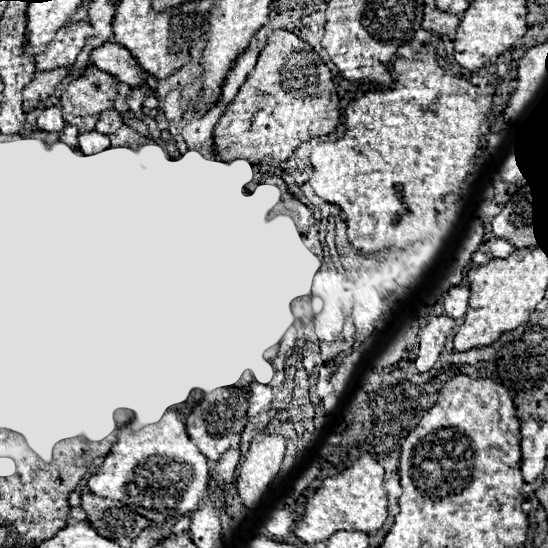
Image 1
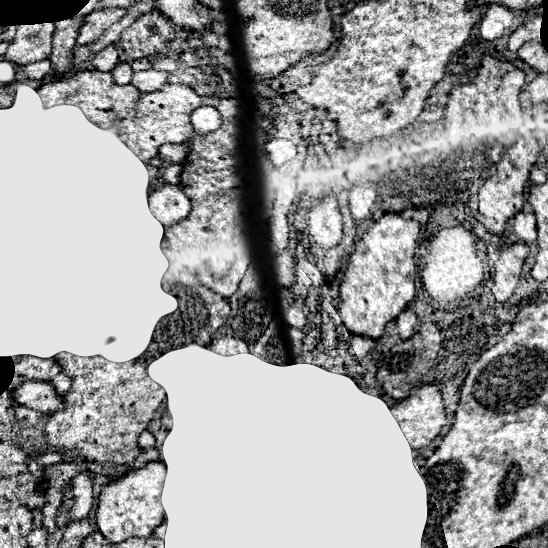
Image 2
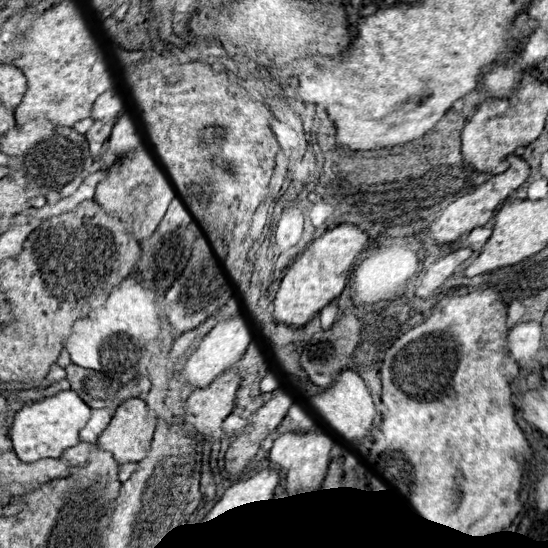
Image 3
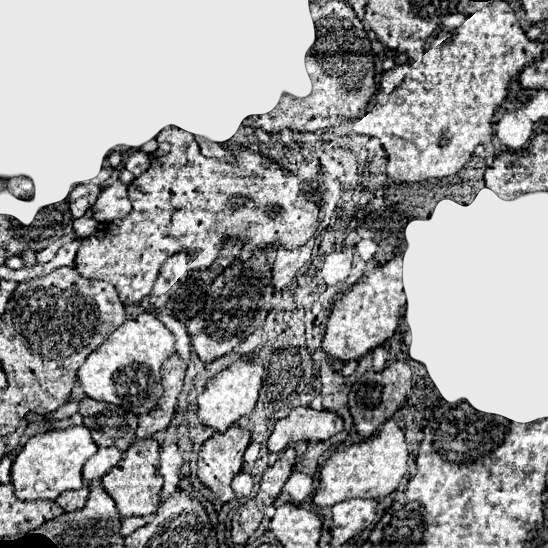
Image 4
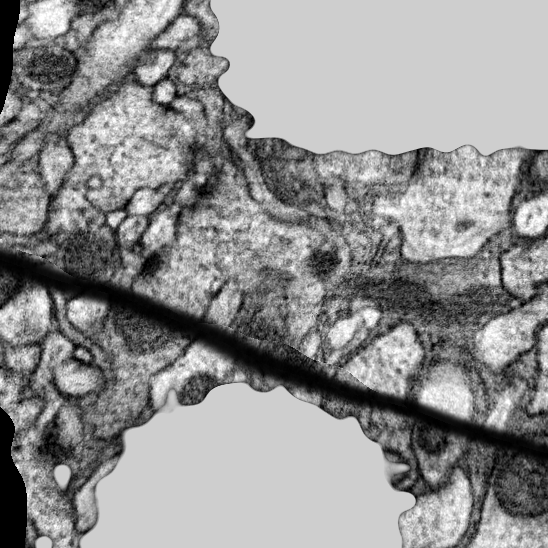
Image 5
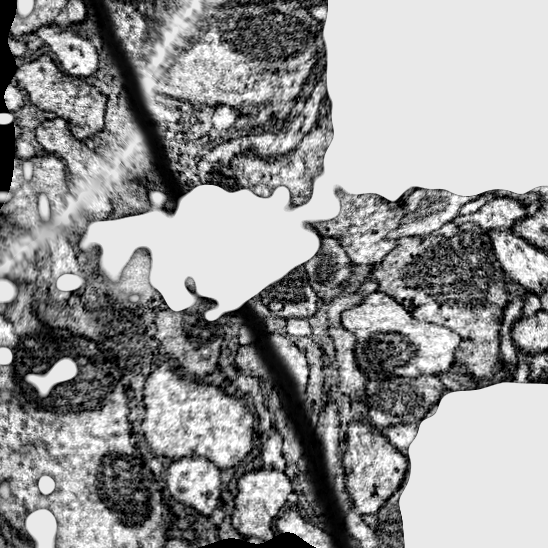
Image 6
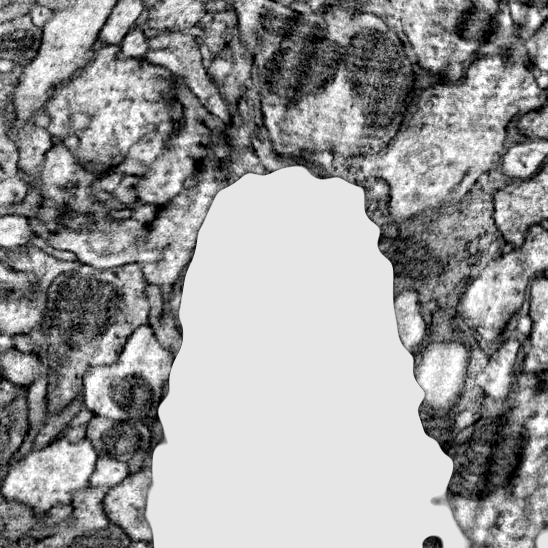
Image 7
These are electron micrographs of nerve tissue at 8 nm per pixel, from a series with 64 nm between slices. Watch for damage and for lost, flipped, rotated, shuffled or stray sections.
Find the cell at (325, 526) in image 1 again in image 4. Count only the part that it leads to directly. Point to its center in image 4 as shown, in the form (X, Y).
(372, 469)

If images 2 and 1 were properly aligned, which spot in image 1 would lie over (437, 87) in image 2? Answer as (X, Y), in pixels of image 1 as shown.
(447, 205)

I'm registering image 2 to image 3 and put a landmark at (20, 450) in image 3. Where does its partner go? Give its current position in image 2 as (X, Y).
(104, 529)

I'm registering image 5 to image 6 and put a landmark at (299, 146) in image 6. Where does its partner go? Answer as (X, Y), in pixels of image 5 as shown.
(259, 210)

